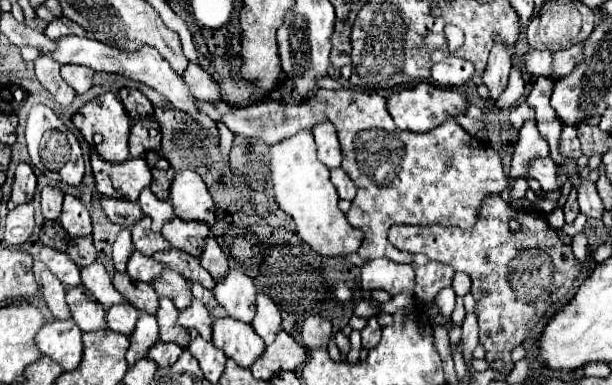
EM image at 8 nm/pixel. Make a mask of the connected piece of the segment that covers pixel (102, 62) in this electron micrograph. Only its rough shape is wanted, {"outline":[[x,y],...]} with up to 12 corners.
{"outline":[[89,37],[57,41],[59,63],[117,73],[181,111],[191,91],[153,47],[119,51]]}

